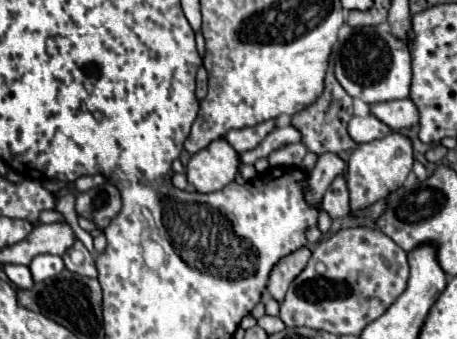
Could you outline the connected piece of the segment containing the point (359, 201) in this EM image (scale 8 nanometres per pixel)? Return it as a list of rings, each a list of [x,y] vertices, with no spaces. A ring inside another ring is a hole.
[[[392,130],[388,136],[368,142],[368,144],[360,144],[348,162],[348,190],[350,190],[350,206],[352,210],[364,208],[374,204],[376,200],[380,200],[382,196],[386,196],[388,192],[396,190],[406,176],[412,170],[412,142],[408,136]]]

